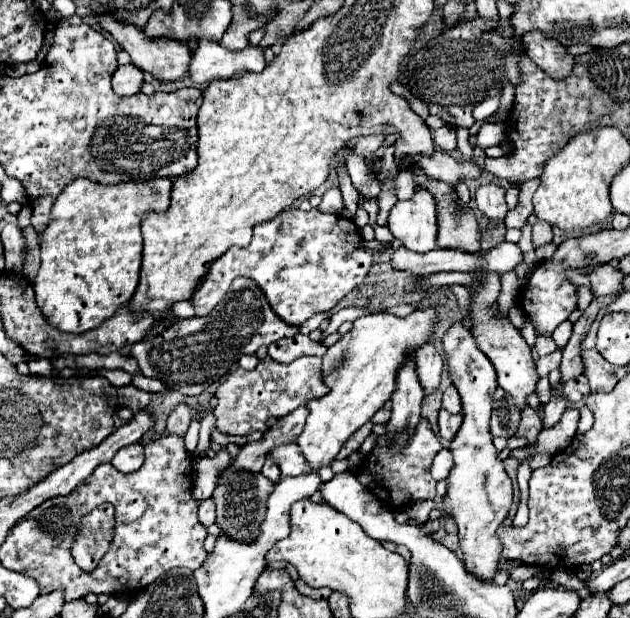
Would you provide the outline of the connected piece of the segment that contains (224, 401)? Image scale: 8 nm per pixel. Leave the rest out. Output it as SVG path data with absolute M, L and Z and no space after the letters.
M271 357L261 359L259 365L253 371L245 371L241 367L237 367L217 389L217 407L213 411L215 419L217 419L217 429L225 435L249 435L253 431L267 431L265 421L269 417L285 417L291 411L295 411L301 405L307 405L313 399L319 399L327 393L329 389L321 383L321 357L299 357L289 365L277 363Z

